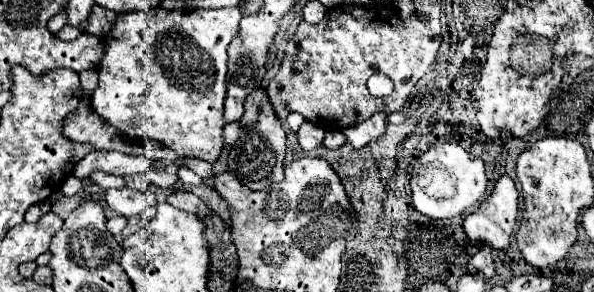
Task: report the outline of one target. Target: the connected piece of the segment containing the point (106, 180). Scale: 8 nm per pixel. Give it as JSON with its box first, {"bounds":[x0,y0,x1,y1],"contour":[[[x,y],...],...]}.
{"bounds":[89,170,125,188],"contour":[[[95,170],[89,174],[89,180],[101,188],[123,188],[125,182],[121,176],[113,176],[113,174],[107,174],[107,172],[101,172],[101,170]]]}

